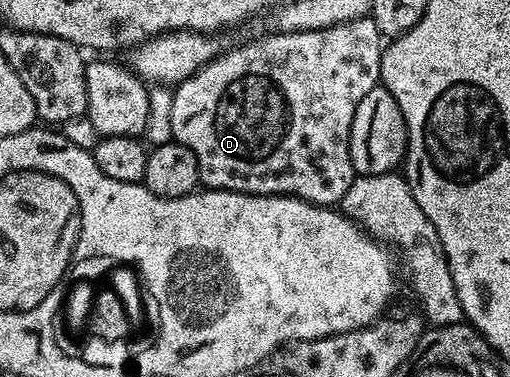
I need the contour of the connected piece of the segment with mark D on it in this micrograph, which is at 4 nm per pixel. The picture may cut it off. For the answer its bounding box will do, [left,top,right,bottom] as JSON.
[170,16,383,207]

